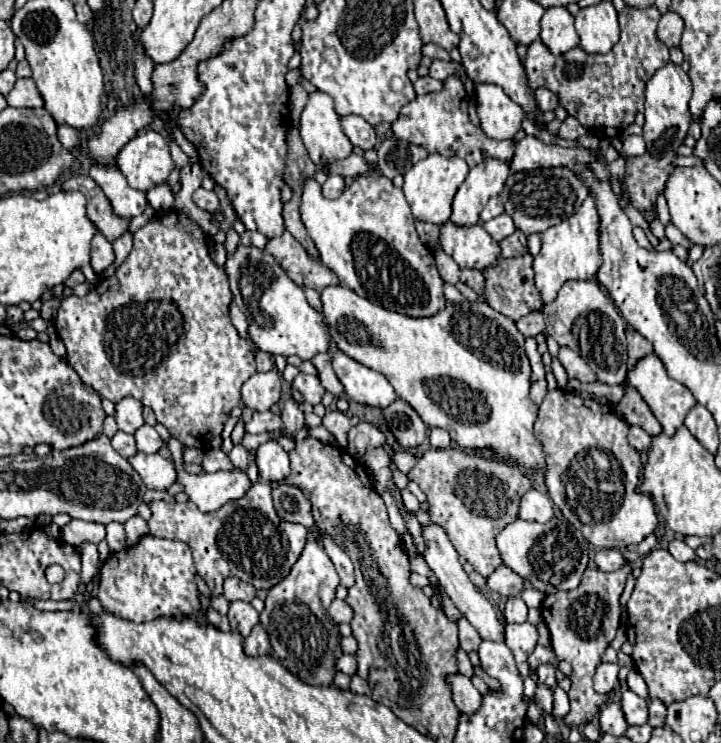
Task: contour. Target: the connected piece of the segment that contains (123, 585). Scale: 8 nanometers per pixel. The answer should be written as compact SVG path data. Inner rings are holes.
M148 534L136 546L120 550L104 562L100 568L100 592L96 596L105 610L135 623L152 622L160 616L192 616L202 610L194 574L192 554L184 542Z

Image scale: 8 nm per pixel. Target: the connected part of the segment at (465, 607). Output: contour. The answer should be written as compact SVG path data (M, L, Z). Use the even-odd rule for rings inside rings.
M428 524L428 526L422 526L422 536L424 536L424 542L426 542L424 558L426 558L428 566L434 570L434 574L438 576L440 586L446 590L446 594L456 604L456 608L464 614L464 618L478 630L478 634L484 640L504 642L504 624L496 618L496 610L486 600L486 596L468 580L468 574L462 570L462 564L458 562L458 552L454 550L452 542L448 540L446 530L442 526L438 526L438 524Z

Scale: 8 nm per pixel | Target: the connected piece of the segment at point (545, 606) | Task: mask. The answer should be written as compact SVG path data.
M624 564L620 570L614 570L614 572L586 568L580 580L580 586L576 590L566 590L566 592L556 592L552 596L546 596L540 606L542 618L550 628L552 650L556 658L572 664L572 676L570 676L572 688L568 692L570 710L564 716L566 726L580 726L580 724L590 722L600 712L600 706L604 706L612 696L612 694L598 694L592 686L592 676L596 668L602 664L604 650L616 636L616 630L620 624L618 600L620 600L620 594L624 590L630 570L632 570L630 564Z

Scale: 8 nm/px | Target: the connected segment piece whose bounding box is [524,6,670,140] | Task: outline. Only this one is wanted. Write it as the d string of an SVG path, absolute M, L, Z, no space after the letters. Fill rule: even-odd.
M626 6L620 14L618 14L618 22L620 22L620 40L614 44L614 48L608 54L588 54L582 48L572 48L566 54L552 54L540 40L532 42L528 46L528 54L524 60L524 74L528 78L528 86L532 90L536 88L548 88L558 96L558 104L570 114L574 116L588 132L592 132L594 136L602 138L602 140L610 140L614 136L620 136L622 130L634 122L636 112L644 110L644 88L646 82L652 78L652 74L666 66L670 62L668 58L668 48L664 42L658 40L656 36L656 26L660 20L660 12L650 6L650 8L630 8Z

